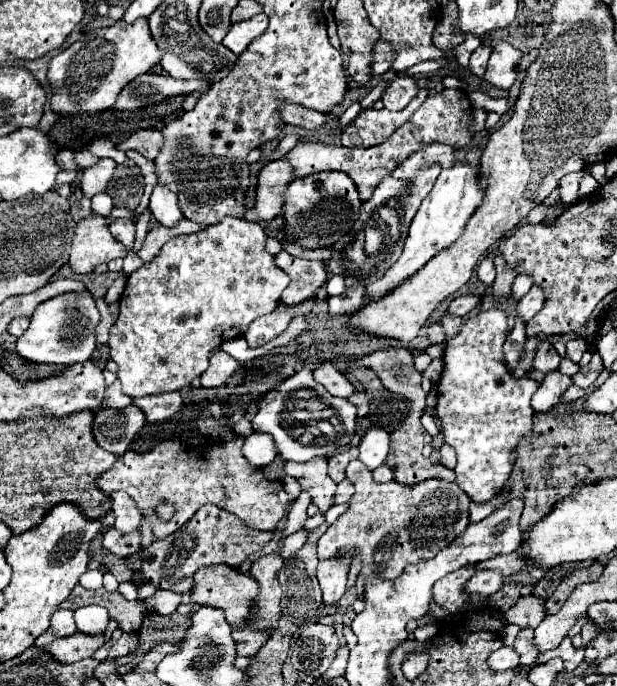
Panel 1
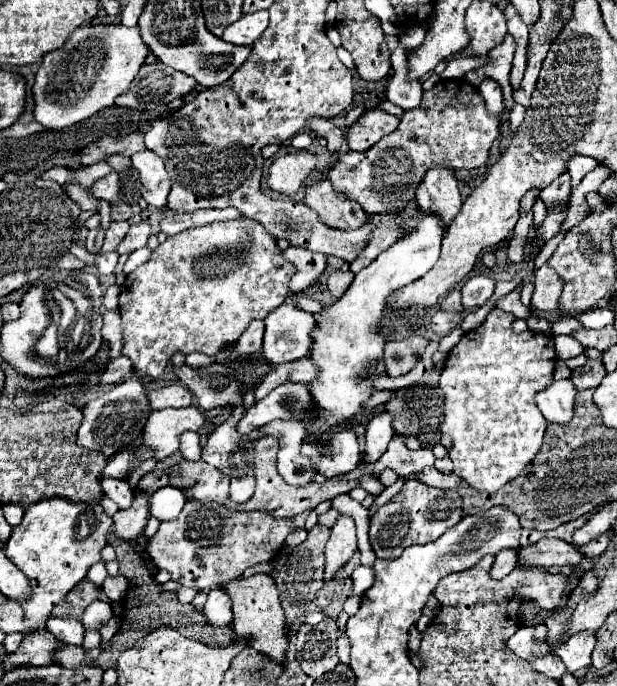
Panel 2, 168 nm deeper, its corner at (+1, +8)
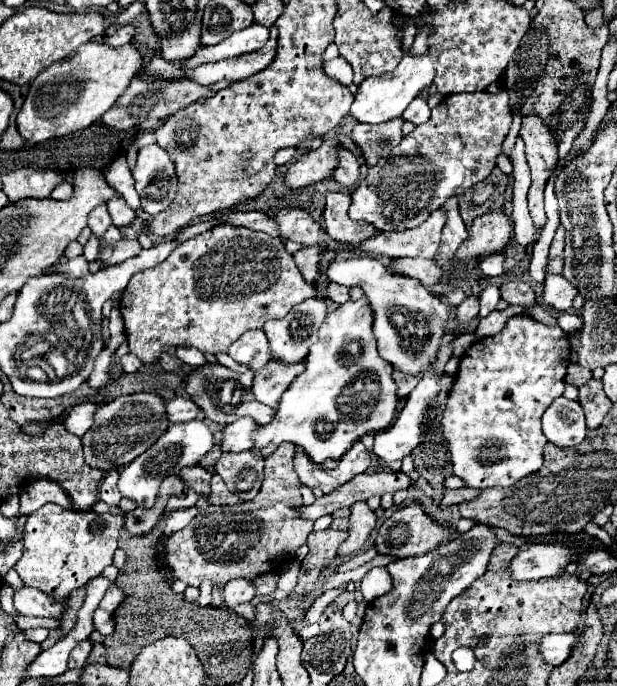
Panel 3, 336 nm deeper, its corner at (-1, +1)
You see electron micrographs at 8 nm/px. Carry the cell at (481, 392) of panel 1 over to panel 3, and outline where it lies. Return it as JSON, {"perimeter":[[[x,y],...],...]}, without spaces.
{"perimeter":[[[522,314],[512,316],[504,330],[496,336],[476,340],[460,358],[454,384],[446,396],[446,408],[442,418],[444,438],[452,454],[452,468],[468,488],[508,488],[528,474],[540,470],[544,458],[542,450],[546,438],[542,434],[540,418],[548,404],[564,392],[564,376],[570,364],[570,342],[560,326],[548,328],[534,318]]]}

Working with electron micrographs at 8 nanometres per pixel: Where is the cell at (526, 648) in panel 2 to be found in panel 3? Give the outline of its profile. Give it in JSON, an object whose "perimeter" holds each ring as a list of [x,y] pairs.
{"perimeter":[[[544,634],[538,642],[538,654],[550,666],[560,666],[568,656],[572,646],[576,644],[578,634]]]}

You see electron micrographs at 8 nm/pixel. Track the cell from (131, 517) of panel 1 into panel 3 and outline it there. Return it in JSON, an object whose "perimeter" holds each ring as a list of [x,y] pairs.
{"perimeter":[[[110,470],[104,474],[100,482],[100,500],[104,500],[108,506],[118,506],[122,500],[122,494],[118,490],[118,472]]]}

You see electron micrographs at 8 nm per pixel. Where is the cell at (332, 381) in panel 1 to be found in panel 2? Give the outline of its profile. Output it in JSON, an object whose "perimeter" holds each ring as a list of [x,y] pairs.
{"perimeter":[[[308,357],[304,359],[298,359],[288,375],[288,381],[294,381],[294,383],[310,383],[312,379],[316,379],[318,375],[318,369],[310,363]]]}

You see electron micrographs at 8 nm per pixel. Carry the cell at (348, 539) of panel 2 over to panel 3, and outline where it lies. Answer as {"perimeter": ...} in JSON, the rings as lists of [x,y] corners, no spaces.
{"perimeter":[[[356,502],[350,510],[352,510],[352,514],[350,514],[348,538],[338,548],[340,558],[356,554],[376,526],[376,514],[366,506],[366,502]]]}

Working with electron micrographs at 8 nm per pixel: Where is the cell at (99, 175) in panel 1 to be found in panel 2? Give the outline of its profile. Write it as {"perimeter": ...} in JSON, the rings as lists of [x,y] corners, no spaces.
{"perimeter":[[[110,173],[102,179],[98,179],[94,185],[92,185],[92,193],[98,197],[98,199],[104,199],[108,201],[110,205],[118,205],[120,201],[120,177],[118,173]]]}

